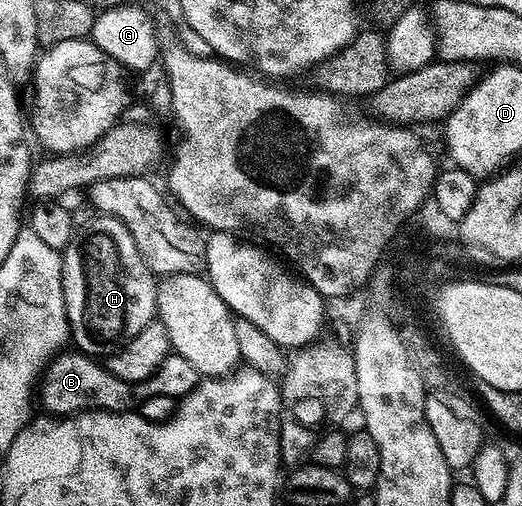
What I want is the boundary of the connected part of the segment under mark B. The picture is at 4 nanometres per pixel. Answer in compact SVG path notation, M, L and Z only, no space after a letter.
M72 352L73 354L58 353L57 357L45 367L43 377L39 382L39 402L46 406L48 413L53 416L68 416L82 410L111 410L125 412L133 402L133 390L137 390L138 399L162 394L180 400L197 387L203 376L183 356L170 352L163 360L161 367L145 382L138 382L136 386L131 382L124 382L106 370L100 361L94 360L88 354Z

